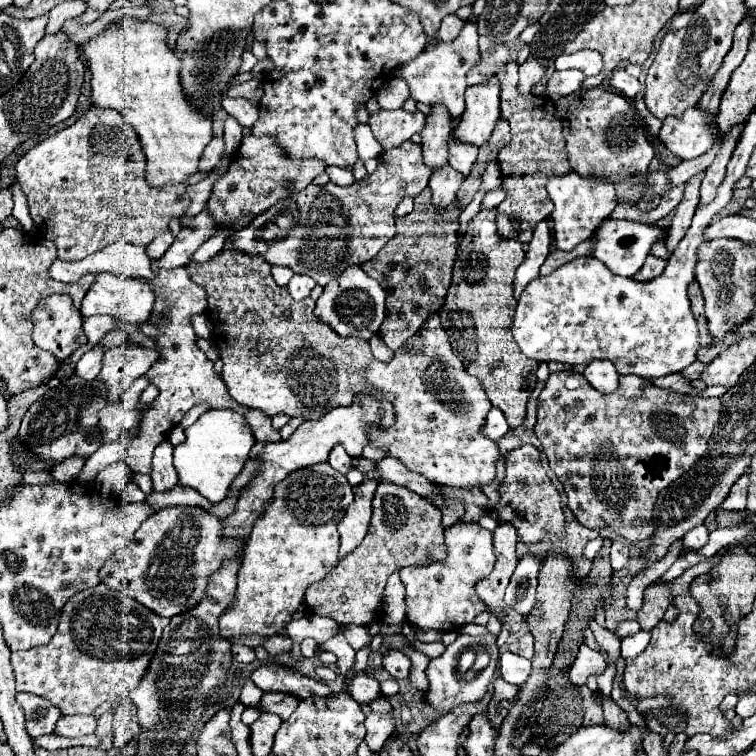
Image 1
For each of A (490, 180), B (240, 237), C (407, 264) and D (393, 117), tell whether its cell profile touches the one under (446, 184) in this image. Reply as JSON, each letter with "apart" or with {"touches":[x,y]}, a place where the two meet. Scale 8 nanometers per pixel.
{"A":"apart","B":{"touches":[429,177]},"C":{"touches":[451,203]},"D":"apart"}

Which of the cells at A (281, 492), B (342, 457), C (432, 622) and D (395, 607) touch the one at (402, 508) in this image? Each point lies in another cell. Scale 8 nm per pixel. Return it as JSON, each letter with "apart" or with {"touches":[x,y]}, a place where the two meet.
{"A":{"touches":[320,580]},"B":"apart","C":{"touches":[432,562]},"D":{"touches":[383,594]}}

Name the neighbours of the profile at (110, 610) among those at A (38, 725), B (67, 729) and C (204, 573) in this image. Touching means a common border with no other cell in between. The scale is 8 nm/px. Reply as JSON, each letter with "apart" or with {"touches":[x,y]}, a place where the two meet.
{"A":{"touches":[43,698]},"B":{"touches":[77,714]},"C":{"touches":[134,599]}}

